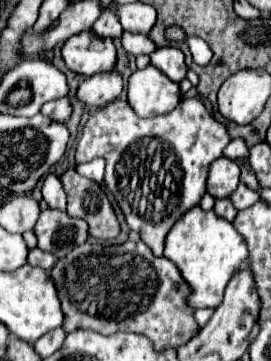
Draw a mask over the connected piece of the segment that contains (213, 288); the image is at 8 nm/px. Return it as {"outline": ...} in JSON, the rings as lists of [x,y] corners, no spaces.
{"outline":[[[194,206],[186,210],[180,218],[178,224],[172,226],[172,230],[166,236],[166,246],[164,246],[164,256],[174,260],[178,264],[182,276],[192,288],[190,306],[192,308],[216,308],[222,302],[224,288],[232,274],[236,272],[238,264],[248,256],[246,242],[242,236],[234,230],[232,222],[220,218],[214,214],[214,210],[202,210],[200,206]]]}

